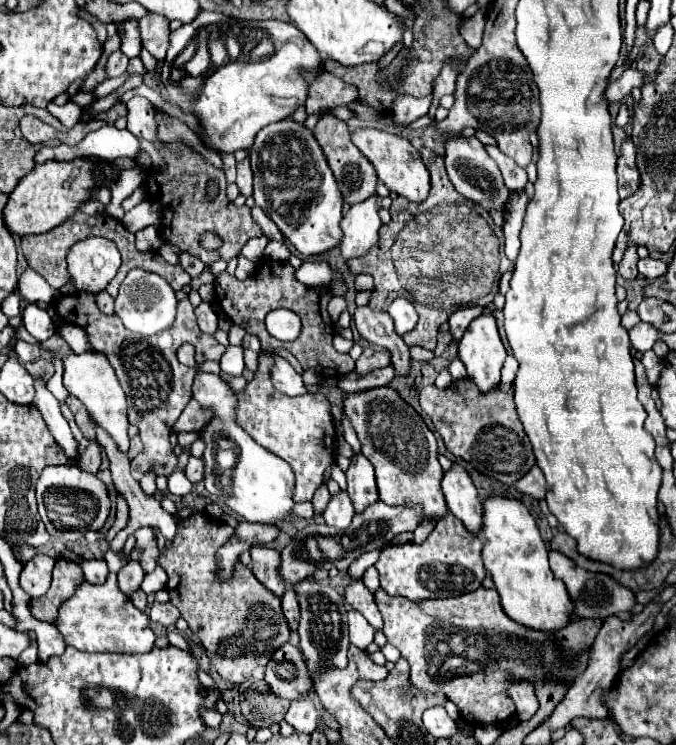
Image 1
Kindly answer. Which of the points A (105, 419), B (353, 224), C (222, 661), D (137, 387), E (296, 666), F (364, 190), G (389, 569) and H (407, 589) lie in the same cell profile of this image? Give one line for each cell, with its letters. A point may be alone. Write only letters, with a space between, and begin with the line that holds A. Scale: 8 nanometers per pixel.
A
B
C
D
E
F
G H

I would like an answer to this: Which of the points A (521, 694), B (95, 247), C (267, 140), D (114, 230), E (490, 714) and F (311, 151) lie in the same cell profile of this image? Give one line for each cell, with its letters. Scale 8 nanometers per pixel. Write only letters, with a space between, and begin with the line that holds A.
A
B
C F
D
E

